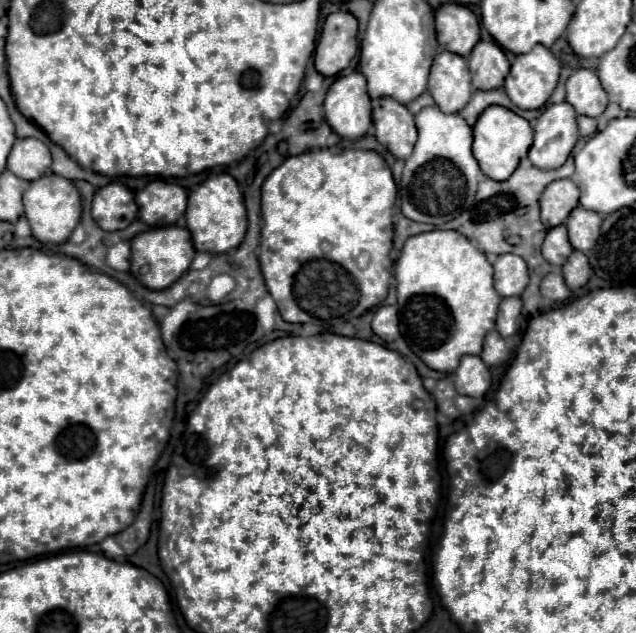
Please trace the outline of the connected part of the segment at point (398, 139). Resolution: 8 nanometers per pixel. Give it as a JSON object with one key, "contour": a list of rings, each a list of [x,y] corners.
{"contour":[[[393,98],[373,100],[373,126],[377,142],[385,146],[395,158],[405,160],[413,152],[417,128],[413,114],[405,108],[405,104]]]}

